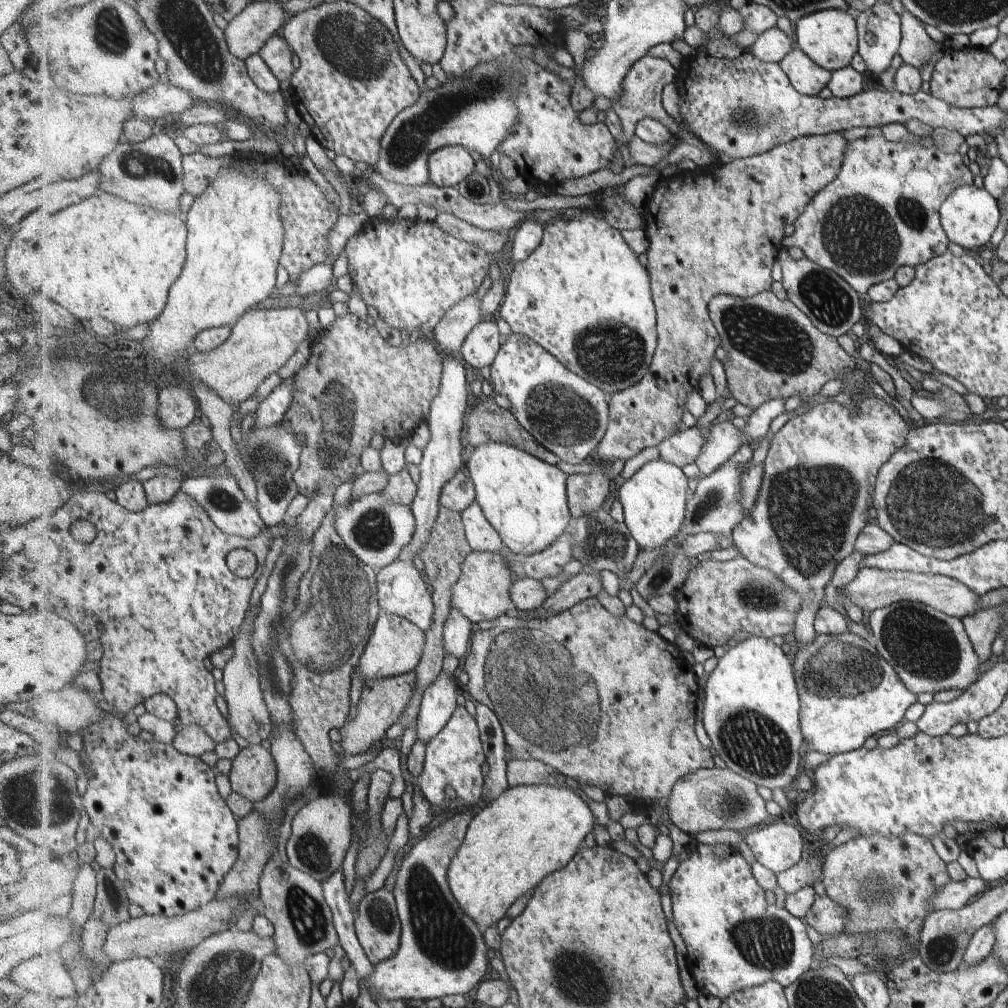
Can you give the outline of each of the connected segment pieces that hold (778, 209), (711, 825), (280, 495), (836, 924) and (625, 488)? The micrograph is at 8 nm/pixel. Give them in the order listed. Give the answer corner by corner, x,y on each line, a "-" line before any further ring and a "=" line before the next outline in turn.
827,133
826,135
811,135
806,137
799,137
791,142
779,145
773,150
762,155
755,155
752,157
742,159
732,159
729,163
714,163
711,168
698,172
680,172
676,176
665,177
659,183
654,184
654,190
649,196
646,204
645,216
645,231
650,240
650,247
647,252
647,268
651,275
651,296
653,296
653,304
655,304
655,312
657,312
657,339
658,347
650,366
650,371
645,375
645,378
636,385
630,386
628,389
621,392
613,393
610,396
610,426
604,439
596,450
593,460
598,461
600,465
610,466
613,461
617,460
631,460
637,454
641,454
645,448
651,446
658,447
665,439
677,434
683,426
683,414
688,411
688,395
693,391
698,391
699,378
709,375
711,372
711,360
717,352
717,348
722,346
721,335
718,328
714,325
714,321
710,315
710,302
717,295
737,295
738,297
754,297
772,290
773,281
773,264
778,260
780,251
784,248
785,239
787,238
787,228
791,228
795,221
807,210
810,202
814,199
816,194
811,194
807,190
801,188
801,180
799,176
791,176
791,150
803,150
803,152
811,152
811,150
843,150
846,152
849,146
849,141
843,138
840,133
=
729,767
700,768
679,779
668,798
670,820
683,832
695,835
705,830
751,828
767,822
766,800
757,792
758,784
=
275,423
268,427
249,428
244,442
247,468
254,473
258,486
258,510
267,526
279,526
285,520
287,508
300,493
295,474
299,471
302,451
306,444
303,433
290,431
284,424
=
826,894
823,897
817,897
805,920
822,936
844,933
847,926
845,922
847,910
=
659,458
649,461
620,486
618,495
624,506
625,523
640,548
661,550
670,547
670,540
680,533
684,525
690,497
689,478
681,467

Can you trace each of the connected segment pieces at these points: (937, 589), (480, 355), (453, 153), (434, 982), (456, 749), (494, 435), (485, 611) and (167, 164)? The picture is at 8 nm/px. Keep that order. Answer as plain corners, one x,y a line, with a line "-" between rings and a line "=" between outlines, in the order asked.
863,567
853,582
843,589
837,590
837,602
841,604
840,593
845,594
851,602
857,605
867,616
873,611
889,606
899,601
920,602
937,609
947,616
960,619
973,615
977,611
976,592
961,584
958,580
943,575
924,575
909,571
884,571
873,567
=
483,320
467,337
461,357
471,367
478,370
491,366
495,362
505,338
499,332
497,322
=
449,145
430,156
428,169
431,183
440,187
457,187
474,173
475,160
463,145
=
472,807
469,810
463,812
457,812
448,820
445,820
440,825
434,827
431,830
427,831
420,841
409,850
402,860
402,865
400,866
397,878
396,885
394,886
394,895
396,896
396,903
398,904
398,913
402,920
402,943
400,944
399,952
395,956
379,962
379,964
373,965
374,971
370,977
367,977
365,980
359,979
359,982
363,982
369,995
375,1002
375,999
387,999
390,1001
396,1000
411,1000
411,999
421,999
422,1001
433,1000
433,998
442,999
450,995
462,995
471,992
475,986
479,986
489,970
489,964
491,960
487,958
487,949
489,945
486,943
484,937
484,931
477,924
476,920
473,920
464,910
462,905
459,904
459,901
454,897
454,894
450,890
450,884
448,881
448,870
450,869
450,864
454,859
454,856
457,854
458,850
461,848
463,841
466,838
468,828
470,827
471,821
474,819
473,812
471,811
=
458,706
451,720
437,736
434,736
426,752
426,761
422,773
416,780
423,796
435,806
445,802
445,788
451,786
459,797
457,806
480,803
484,795
486,778
483,776
483,764
488,762
483,746
480,728
476,718
473,718
467,708
=
485,394
477,398
477,404
470,412
469,419
465,425
465,436
469,445
476,449
483,443
495,441
498,443
509,443
517,448
530,452
533,456
539,457
543,462
548,462
552,466
561,464
561,459
548,448
545,448
523,425
515,418
506,404
497,400
488,400
=
471,551
462,564
460,579
454,586
452,606
457,607
463,614
471,619
471,622
483,622
483,620
496,620
501,615
509,614
516,609
512,588
517,577
514,570
508,565
505,552
=
153,135
142,143
131,143
124,139
103,159
100,171
102,192
117,195
131,203
155,207
178,218
179,214
186,216
181,212
181,196
187,192
184,187
184,154
171,136

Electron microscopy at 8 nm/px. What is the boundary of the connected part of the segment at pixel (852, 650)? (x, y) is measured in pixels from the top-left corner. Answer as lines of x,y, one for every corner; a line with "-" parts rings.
850,631
842,635
818,635
812,643
801,647
794,671
802,704
800,721
804,739
810,748
823,754
836,755
861,748
871,736
895,728
903,720
907,706
916,701
916,696
899,680
898,673
883,660
878,648

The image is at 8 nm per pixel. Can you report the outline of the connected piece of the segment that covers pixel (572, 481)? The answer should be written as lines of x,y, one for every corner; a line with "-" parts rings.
574,474
568,480
568,503
573,519
596,513
609,498
609,478
603,474

